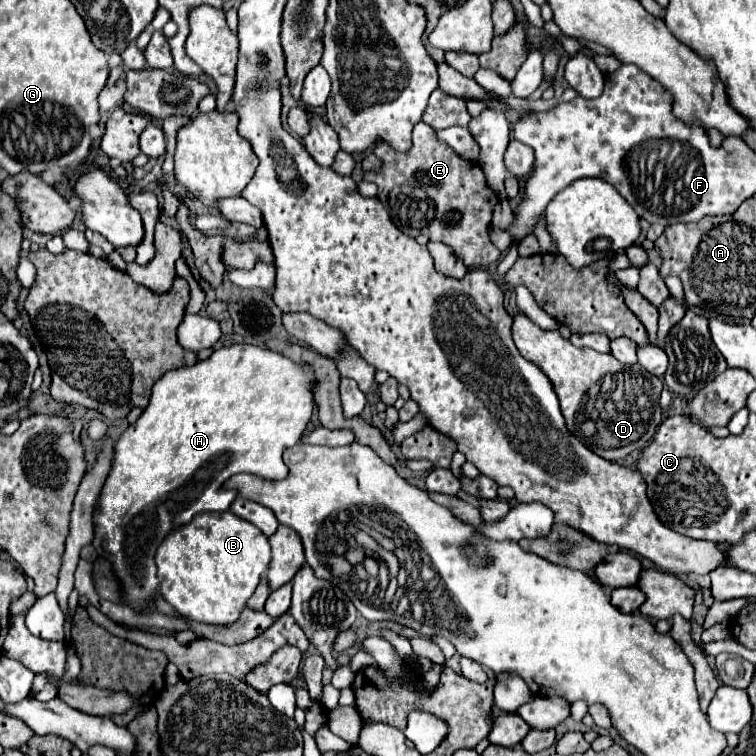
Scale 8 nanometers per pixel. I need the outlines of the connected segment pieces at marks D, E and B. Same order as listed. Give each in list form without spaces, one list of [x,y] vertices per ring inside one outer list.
[[[517,314],[513,318],[513,340],[521,356],[539,366],[551,380],[569,432],[587,448],[601,458],[617,462],[647,446],[663,420],[659,406],[663,382],[659,378],[651,376],[639,364],[619,364],[611,354],[577,348],[557,330],[543,330],[525,314]]]
[[[423,122],[415,126],[413,146],[407,152],[395,152],[383,140],[375,146],[383,168],[379,174],[367,174],[367,180],[379,186],[377,196],[399,230],[415,236],[427,234],[429,240],[451,246],[467,268],[489,266],[499,260],[501,252],[489,238],[493,208],[499,198],[487,186],[477,162],[457,156],[447,144],[439,142],[435,130]]]
[[[233,512],[199,514],[189,524],[173,528],[155,552],[159,590],[183,616],[203,624],[233,624],[255,592],[271,560],[269,542],[259,528]]]

